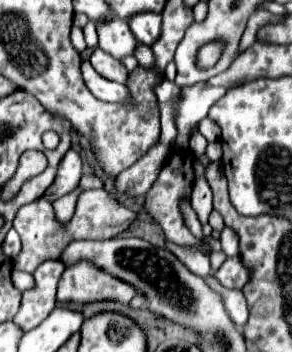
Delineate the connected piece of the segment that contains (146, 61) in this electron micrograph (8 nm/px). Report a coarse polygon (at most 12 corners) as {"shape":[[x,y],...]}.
{"shape":[[136,44],[136,60],[140,66],[152,64],[150,46]]}

